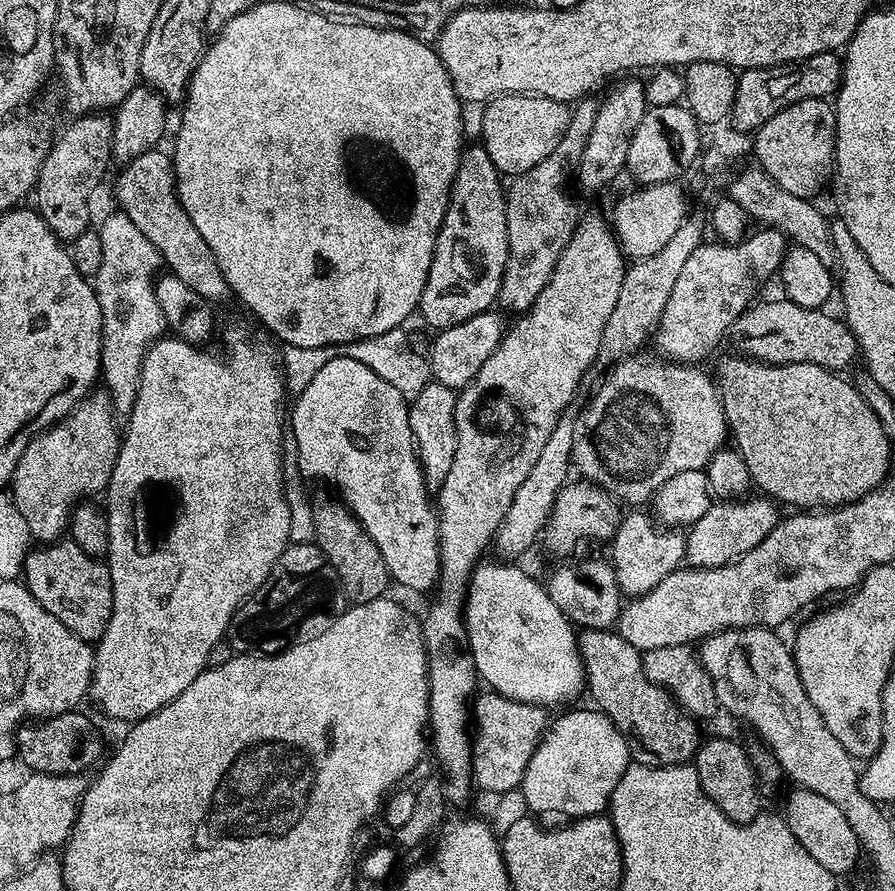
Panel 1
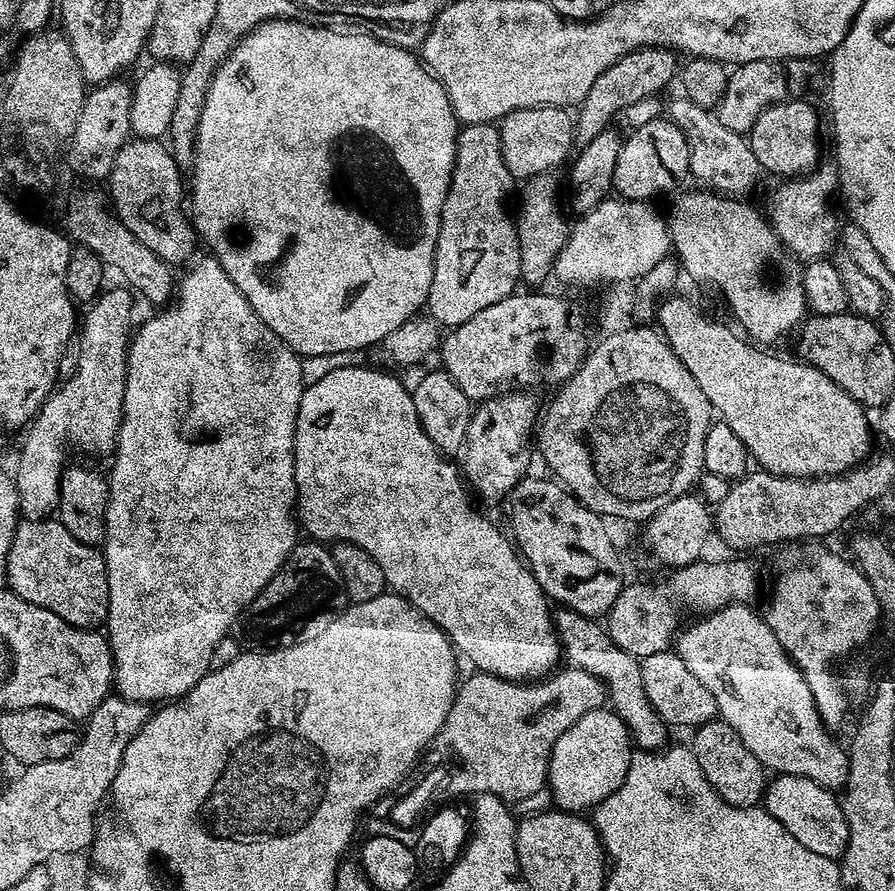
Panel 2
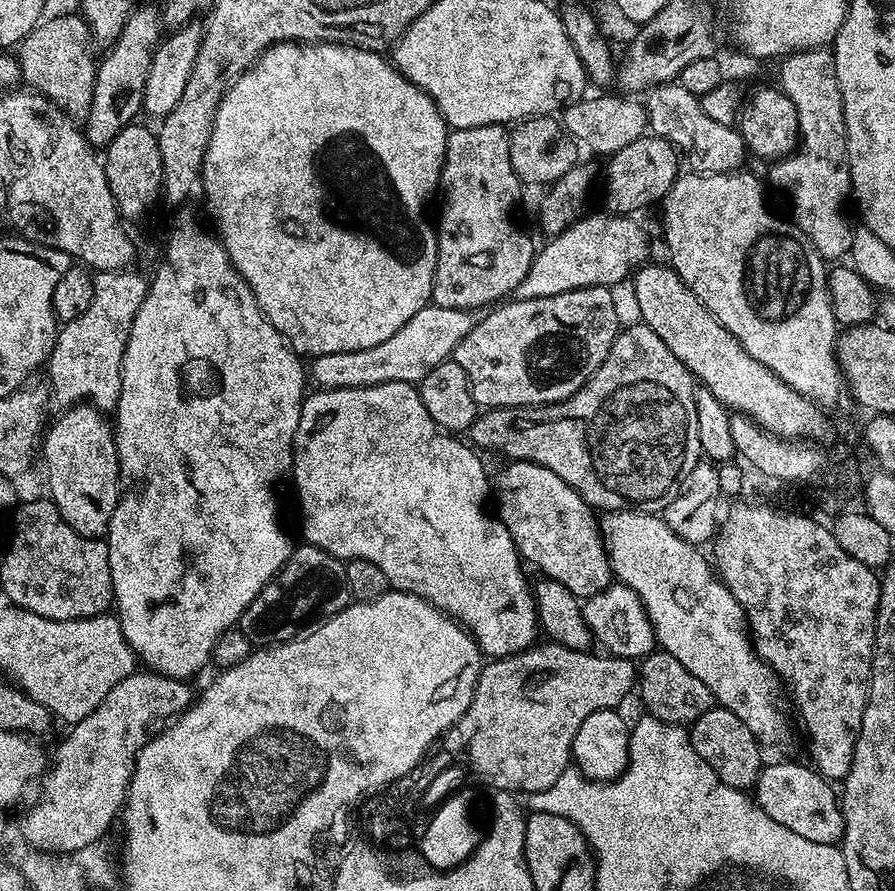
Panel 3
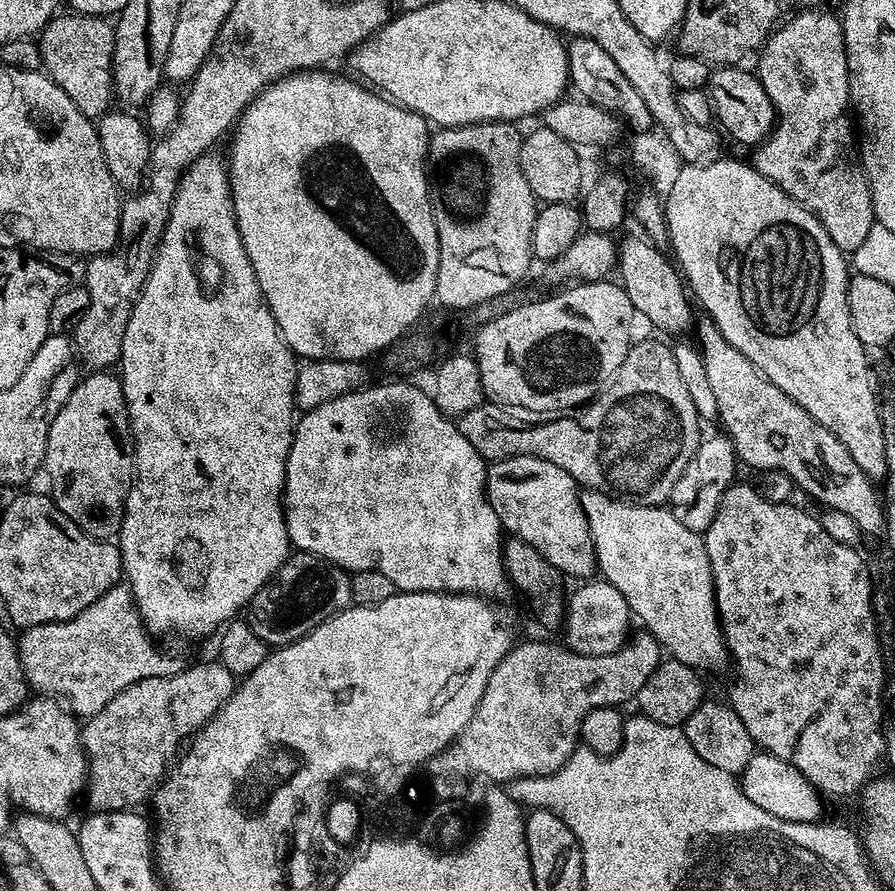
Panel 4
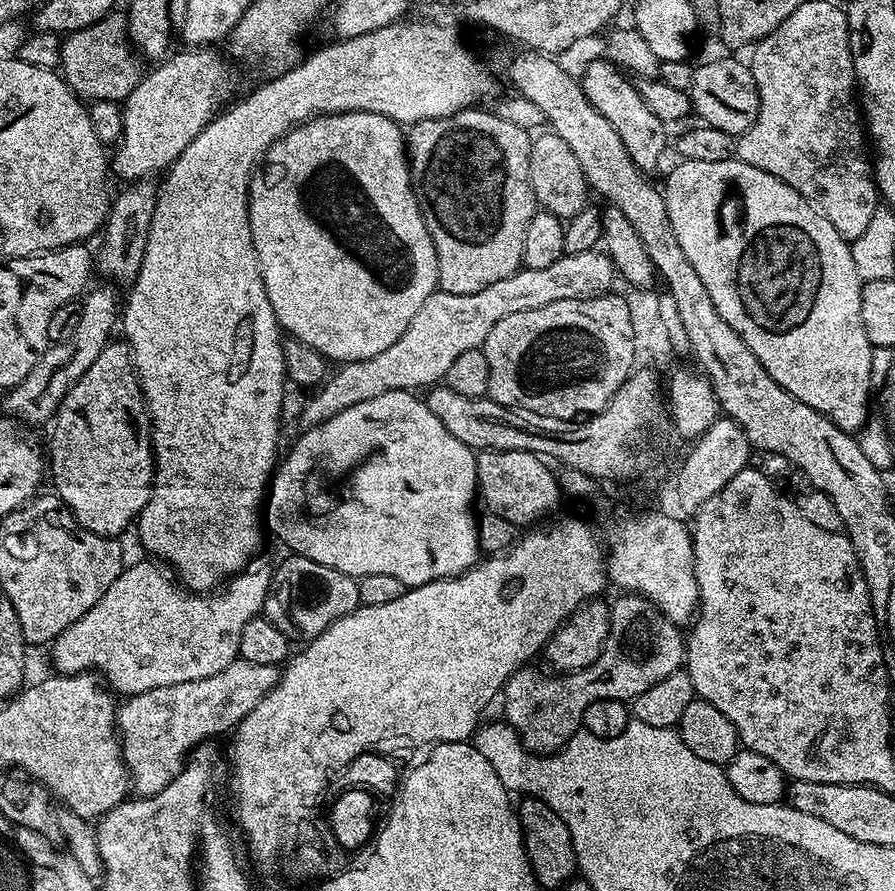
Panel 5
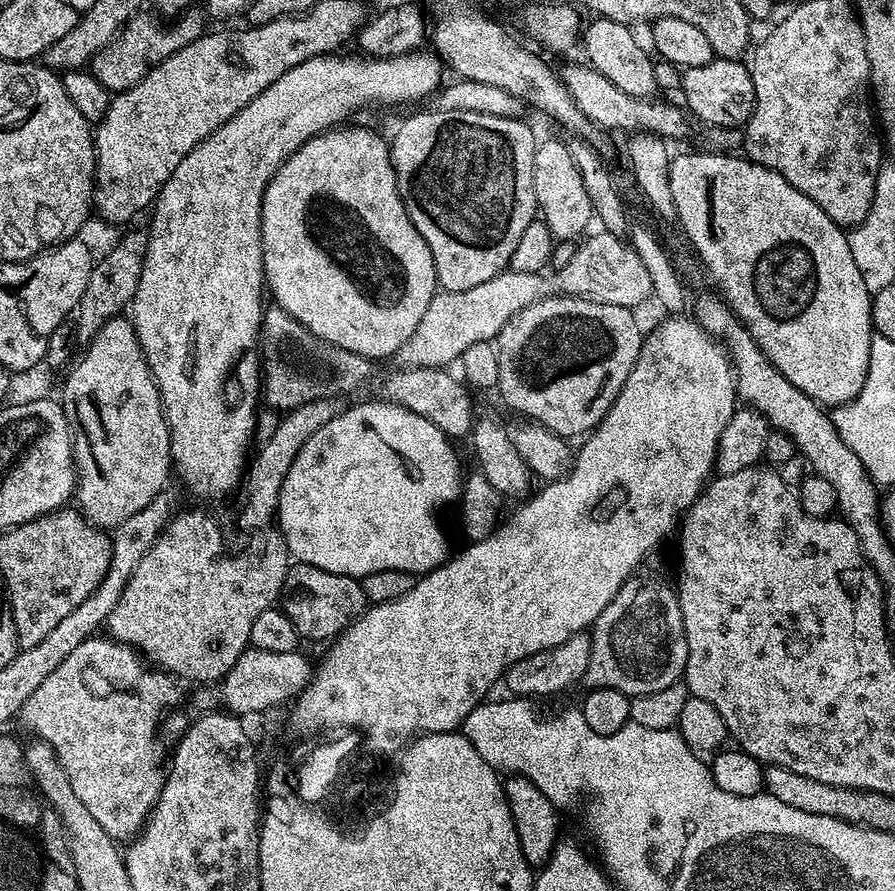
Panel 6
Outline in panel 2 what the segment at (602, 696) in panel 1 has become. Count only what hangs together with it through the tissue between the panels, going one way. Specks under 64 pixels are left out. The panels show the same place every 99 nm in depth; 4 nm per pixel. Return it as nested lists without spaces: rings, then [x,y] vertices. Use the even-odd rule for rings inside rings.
[[[557,607],[552,612],[552,624],[556,627],[556,637],[560,640],[563,659],[571,667],[586,670],[604,683],[607,703],[628,727],[633,745],[646,752],[655,752],[665,747],[669,743],[670,728],[650,706],[650,698],[646,698],[646,690],[642,686],[640,660],[622,650],[622,646],[615,644],[607,627],[599,619],[583,616],[569,608]]]

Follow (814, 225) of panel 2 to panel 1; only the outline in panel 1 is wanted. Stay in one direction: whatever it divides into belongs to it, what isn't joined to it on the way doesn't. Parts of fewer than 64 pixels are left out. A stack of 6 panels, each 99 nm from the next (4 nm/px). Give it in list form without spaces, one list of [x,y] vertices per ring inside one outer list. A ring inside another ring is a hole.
[[[764,226],[758,231],[735,246],[703,242],[690,254],[654,329],[655,351],[663,359],[689,366],[706,359],[719,346],[720,339],[729,335],[736,318],[753,303],[752,295],[760,283],[771,276],[773,279],[790,244],[776,228]]]

